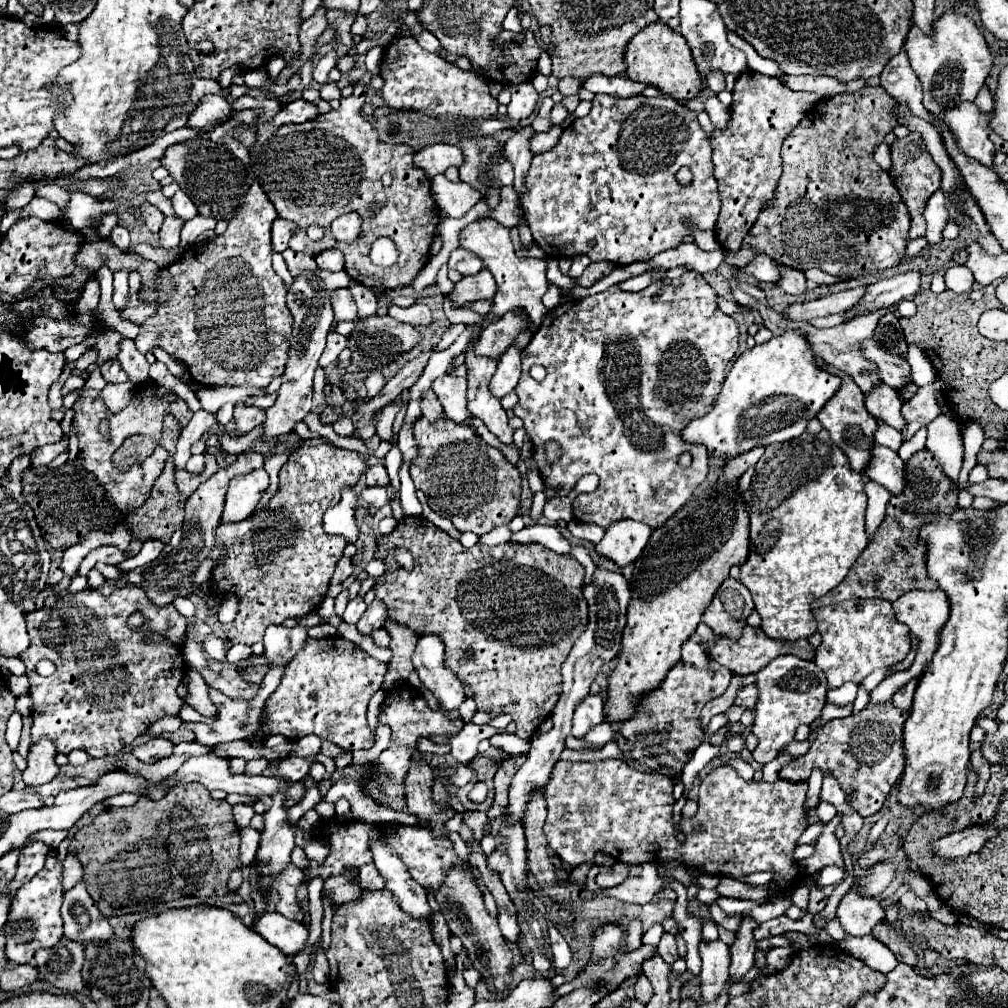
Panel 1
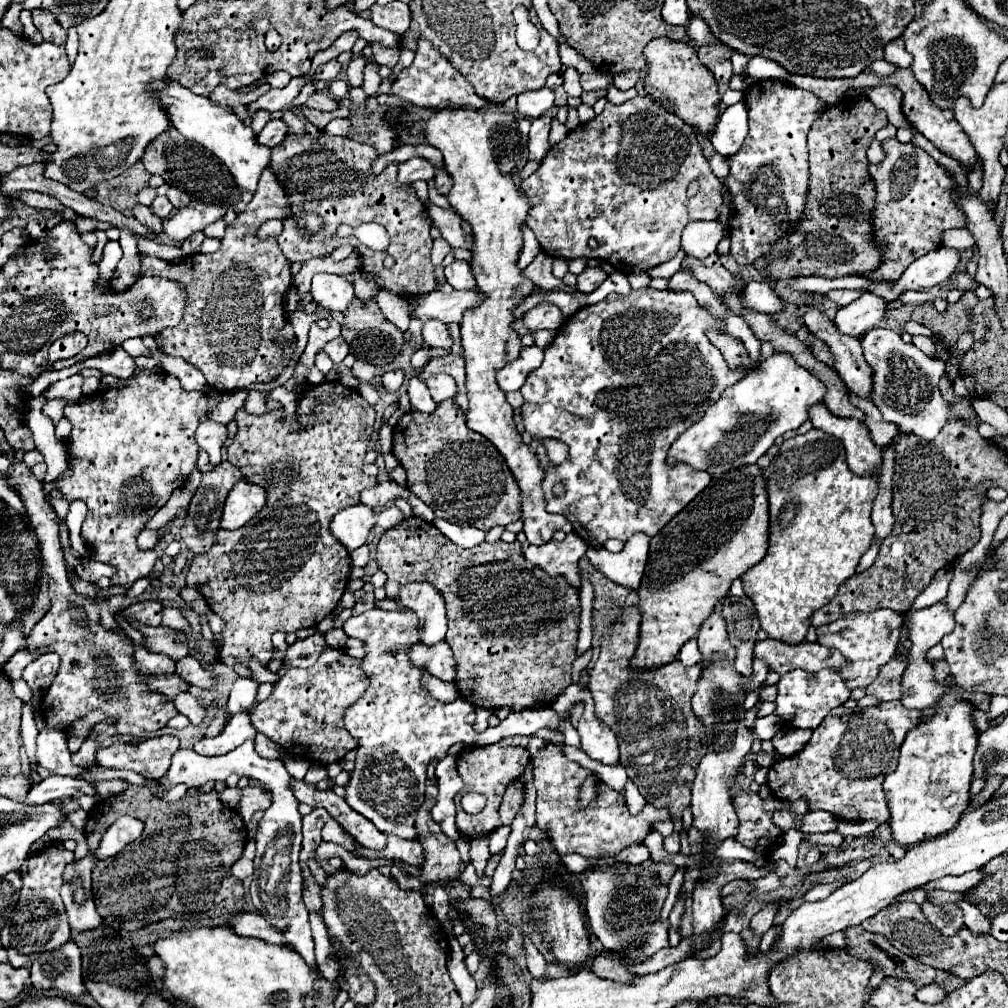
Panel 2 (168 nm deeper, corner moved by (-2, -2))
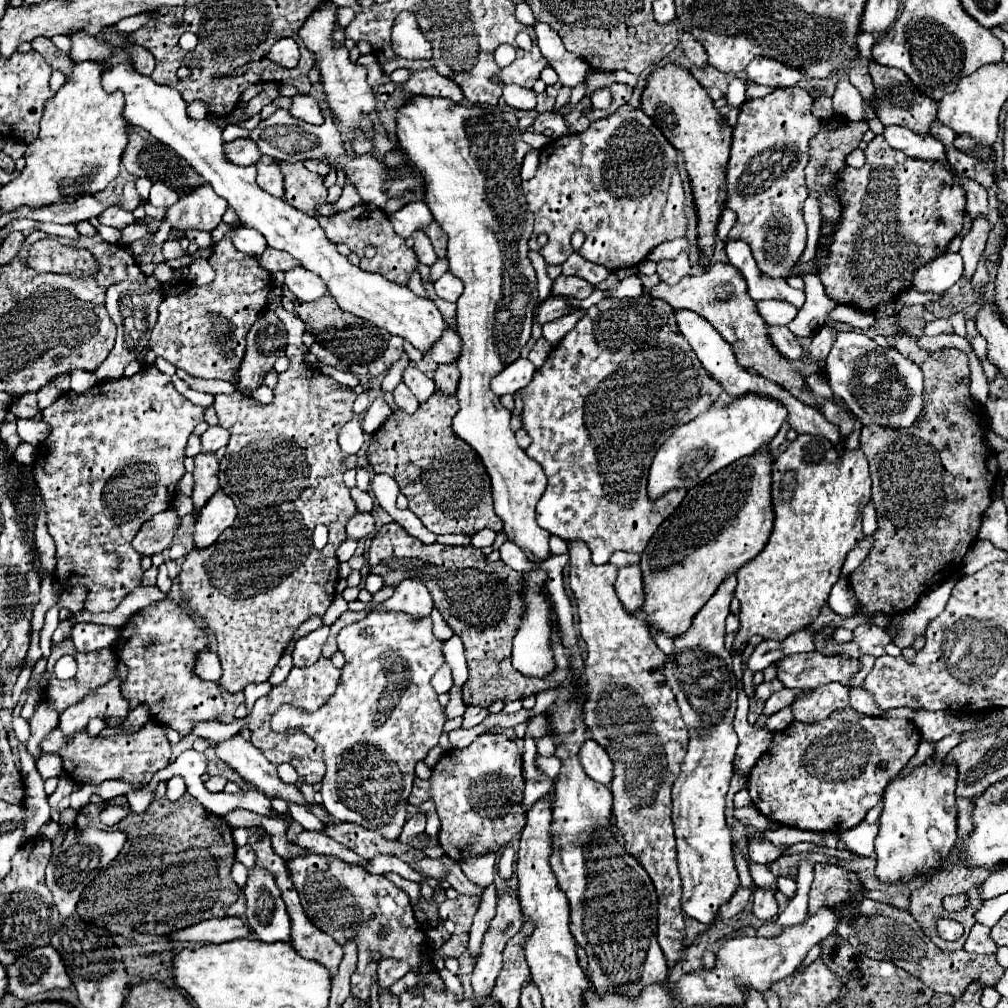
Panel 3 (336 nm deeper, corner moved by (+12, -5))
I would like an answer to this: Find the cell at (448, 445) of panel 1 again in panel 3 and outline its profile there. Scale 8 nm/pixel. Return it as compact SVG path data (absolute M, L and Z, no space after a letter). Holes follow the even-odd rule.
M438 391L426 403L420 403L414 415L408 415L400 409L394 411L384 421L384 425L372 435L372 443L367 450L370 465L374 467L374 473L388 473L390 477L394 477L394 481L400 487L400 493L408 497L408 503L410 503L408 509L424 523L428 531L436 535L440 533L474 535L484 527L500 531L502 519L494 513L494 507L492 507L492 485L484 469L484 463L478 457L478 453L452 431L452 419L456 411L458 411L458 401L454 399L454 395L446 397Z

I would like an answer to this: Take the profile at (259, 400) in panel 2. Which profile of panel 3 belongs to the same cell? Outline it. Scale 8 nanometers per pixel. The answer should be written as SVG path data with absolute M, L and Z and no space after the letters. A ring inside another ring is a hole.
M264 309L246 335L246 355L238 371L238 391L252 399L264 375L274 369L278 357L286 353L286 329L272 309Z

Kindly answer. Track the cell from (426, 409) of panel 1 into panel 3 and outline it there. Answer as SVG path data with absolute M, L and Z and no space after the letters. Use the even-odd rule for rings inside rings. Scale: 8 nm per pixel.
M398 383L398 387L394 389L394 401L406 413L416 413L416 409L418 409L418 401L414 399L412 391L404 383Z

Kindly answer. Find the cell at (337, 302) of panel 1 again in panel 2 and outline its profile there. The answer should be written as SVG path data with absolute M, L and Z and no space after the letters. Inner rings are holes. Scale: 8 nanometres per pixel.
M316 274L312 278L312 298L328 310L344 312L354 298L352 282L334 274Z

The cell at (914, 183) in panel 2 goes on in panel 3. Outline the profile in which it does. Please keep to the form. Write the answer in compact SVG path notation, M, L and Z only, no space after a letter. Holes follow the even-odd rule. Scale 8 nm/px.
M876 135L864 149L866 163L860 169L846 167L838 181L838 193L842 201L842 221L832 233L828 257L820 263L820 281L826 293L844 305L874 313L878 299L898 295L910 285L910 275L922 263L928 263L936 255L944 253L948 243L962 229L962 215L966 207L966 193L954 181L946 163L928 163L904 155L892 149L882 135Z

